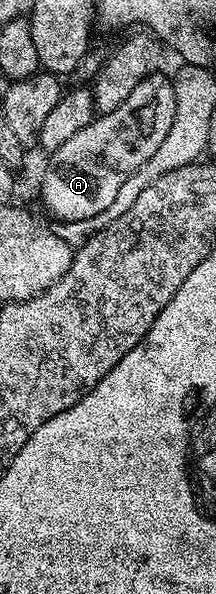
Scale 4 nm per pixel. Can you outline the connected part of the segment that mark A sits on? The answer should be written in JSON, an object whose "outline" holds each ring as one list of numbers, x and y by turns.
{"outline":[[163,72,150,74,133,92,129,92,129,100,125,104,113,108,113,112,108,114,100,113,90,122,84,130,69,136,61,148,50,151,47,162,47,171,43,174,43,206,52,214,59,218,60,223,80,222,86,218,97,216,113,204,113,199,117,197,117,192,153,152,161,145,161,140,165,140,169,127,173,125,173,112,177,112,177,100,175,99,175,83,170,77,166,78]]}

